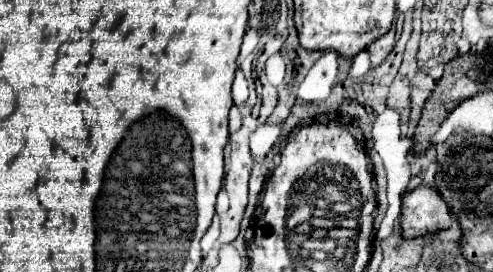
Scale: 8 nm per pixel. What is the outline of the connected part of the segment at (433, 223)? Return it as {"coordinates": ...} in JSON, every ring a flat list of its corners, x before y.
{"coordinates":[[418,185,402,199,402,233,406,237,448,229,452,221,456,221,456,217,438,189]]}

